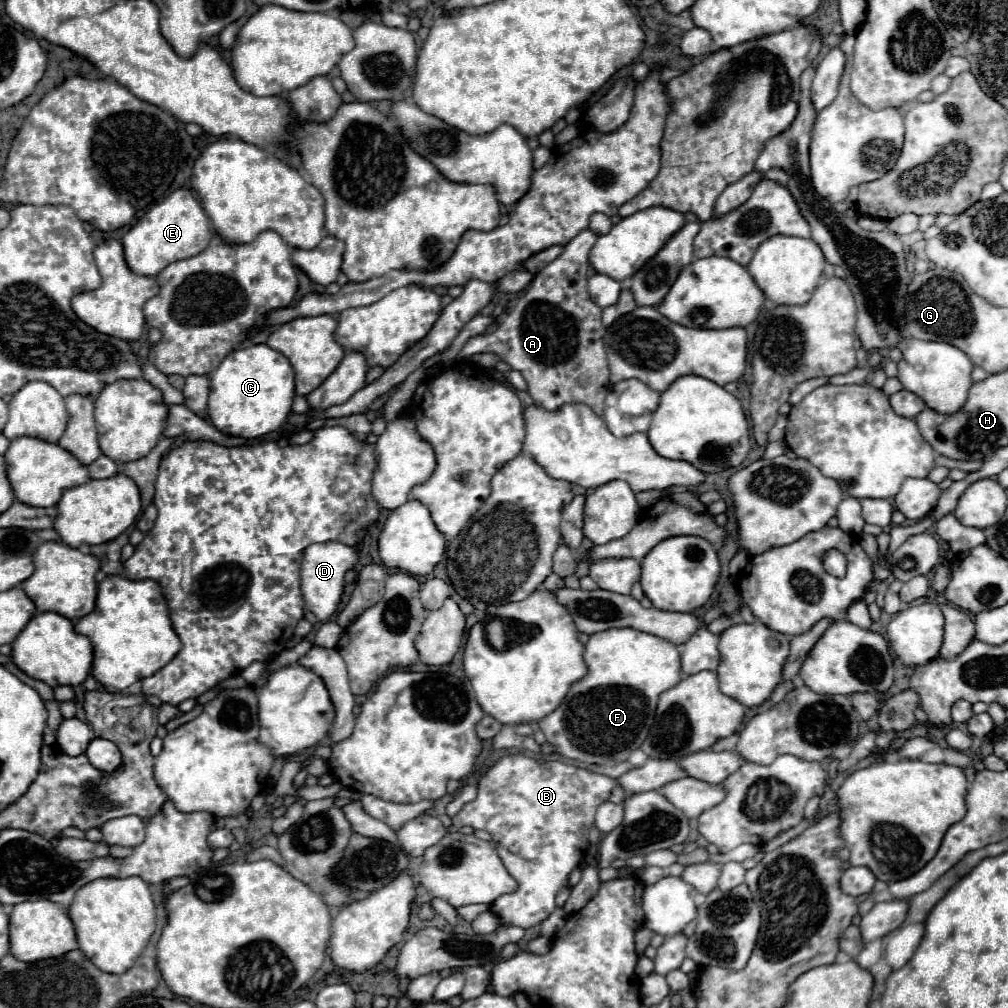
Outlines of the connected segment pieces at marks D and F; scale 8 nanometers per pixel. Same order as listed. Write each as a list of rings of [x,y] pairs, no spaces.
[[[341,542],[311,544],[305,550],[301,564],[301,592],[305,600],[305,618],[309,622],[327,622],[337,612],[345,586],[345,572],[355,568],[357,562],[359,562],[357,550]]]
[[[611,628],[599,634],[591,634],[585,644],[585,664],[589,668],[587,676],[571,686],[561,706],[545,716],[539,726],[547,736],[547,742],[557,748],[557,754],[573,758],[585,764],[605,764],[607,760],[627,760],[633,750],[637,750],[655,718],[657,698],[663,690],[679,684],[681,680],[681,662],[679,648],[659,636],[645,634],[633,628]]]

